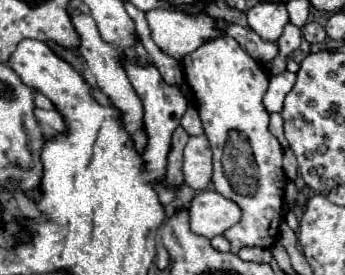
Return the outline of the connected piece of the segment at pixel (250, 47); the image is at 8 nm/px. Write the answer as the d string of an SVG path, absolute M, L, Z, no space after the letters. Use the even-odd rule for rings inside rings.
M218 19L218 25L226 31L228 37L236 39L240 43L240 47L252 57L256 59L260 65L268 65L276 55L278 55L278 45L272 41L264 41L258 37L258 33L254 33L252 29L234 25L234 23L226 23L222 19Z

